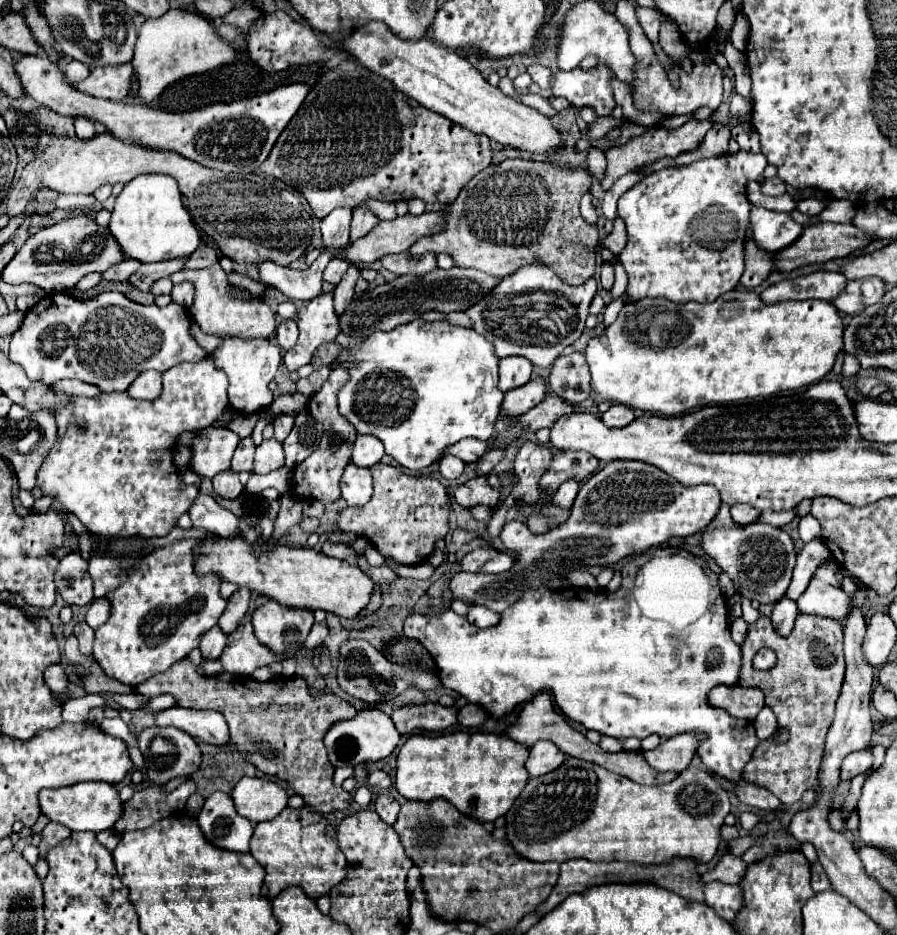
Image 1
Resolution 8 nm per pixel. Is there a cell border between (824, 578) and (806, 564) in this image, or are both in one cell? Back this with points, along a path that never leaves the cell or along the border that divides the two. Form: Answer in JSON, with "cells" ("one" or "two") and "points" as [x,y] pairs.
{"cells":"two","points":[[797,601],[806,591],[806,588],[808,588],[816,570],[823,563],[834,562]]}

